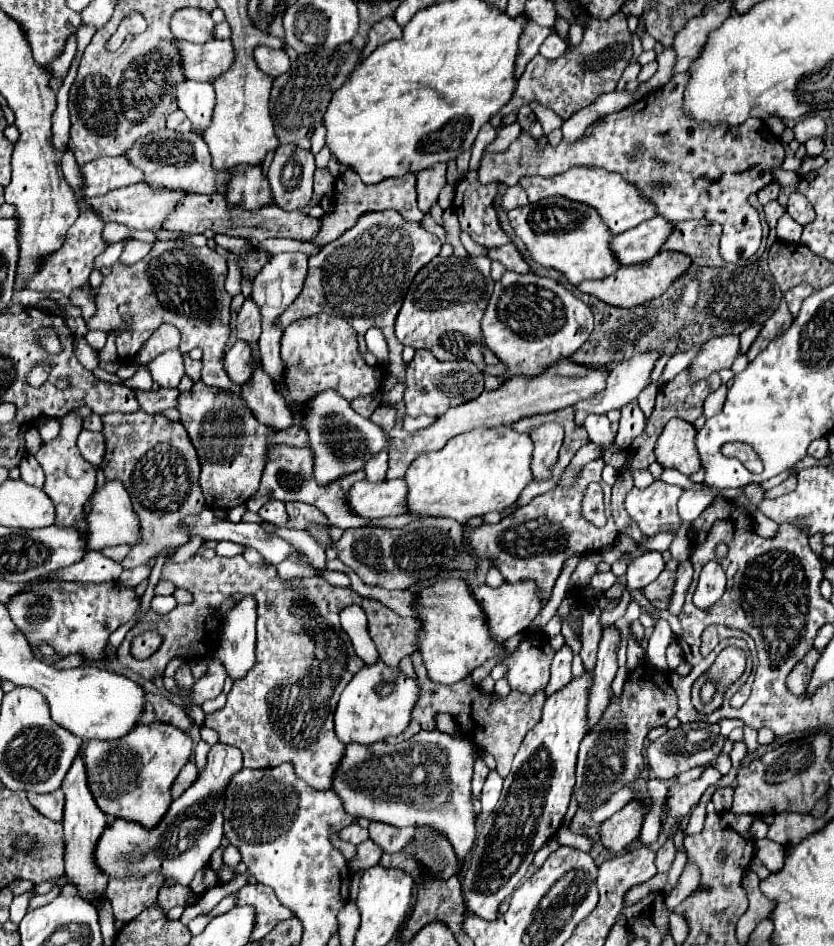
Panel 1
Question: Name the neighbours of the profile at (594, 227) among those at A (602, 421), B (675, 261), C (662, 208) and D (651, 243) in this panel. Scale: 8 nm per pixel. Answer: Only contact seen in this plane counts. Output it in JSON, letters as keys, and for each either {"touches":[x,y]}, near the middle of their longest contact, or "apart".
{"A":"apart","B":{"touches":[600,278]},"C":"apart","D":{"touches":[612,253]}}

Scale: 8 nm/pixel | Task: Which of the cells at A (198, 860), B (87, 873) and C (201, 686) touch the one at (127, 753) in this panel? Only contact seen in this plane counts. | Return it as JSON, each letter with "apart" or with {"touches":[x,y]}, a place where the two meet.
{"A":{"touches":[141,825]},"B":{"touches":[90,790]},"C":"apart"}

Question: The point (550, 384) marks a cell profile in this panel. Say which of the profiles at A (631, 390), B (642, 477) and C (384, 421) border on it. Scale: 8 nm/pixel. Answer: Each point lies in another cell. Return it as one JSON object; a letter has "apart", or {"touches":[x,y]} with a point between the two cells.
{"A":{"touches":[594,394]},"B":"apart","C":{"touches":[393,425]}}

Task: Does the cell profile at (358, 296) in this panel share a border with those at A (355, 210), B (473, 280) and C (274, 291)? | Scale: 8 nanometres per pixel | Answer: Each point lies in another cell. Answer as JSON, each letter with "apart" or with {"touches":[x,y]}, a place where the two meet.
{"A":{"touches":[369,213]},"B":{"touches":[405,297]},"C":{"touches":[297,296]}}

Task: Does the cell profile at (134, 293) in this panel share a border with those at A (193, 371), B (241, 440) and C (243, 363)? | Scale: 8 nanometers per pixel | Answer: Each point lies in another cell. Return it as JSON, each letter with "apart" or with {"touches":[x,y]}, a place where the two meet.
{"A":{"touches":[201,369]},"B":{"touches":[220,388]},"C":{"touches":[226,372]}}

